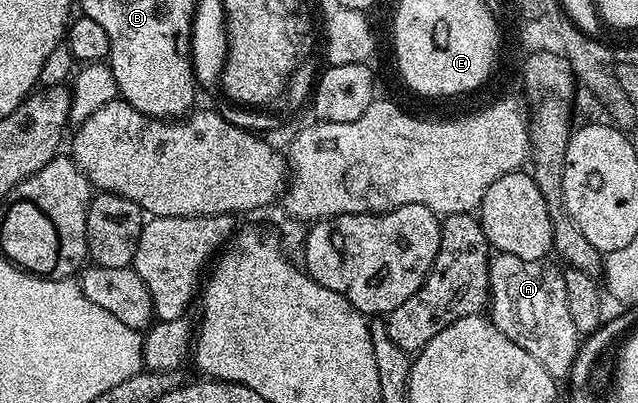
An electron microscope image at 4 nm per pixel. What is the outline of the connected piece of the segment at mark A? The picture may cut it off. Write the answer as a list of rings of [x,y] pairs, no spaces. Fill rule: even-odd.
[[[496,253],[490,260],[489,319],[510,341],[541,362],[551,377],[563,380],[571,372],[581,334],[570,317],[564,271],[548,262]]]

